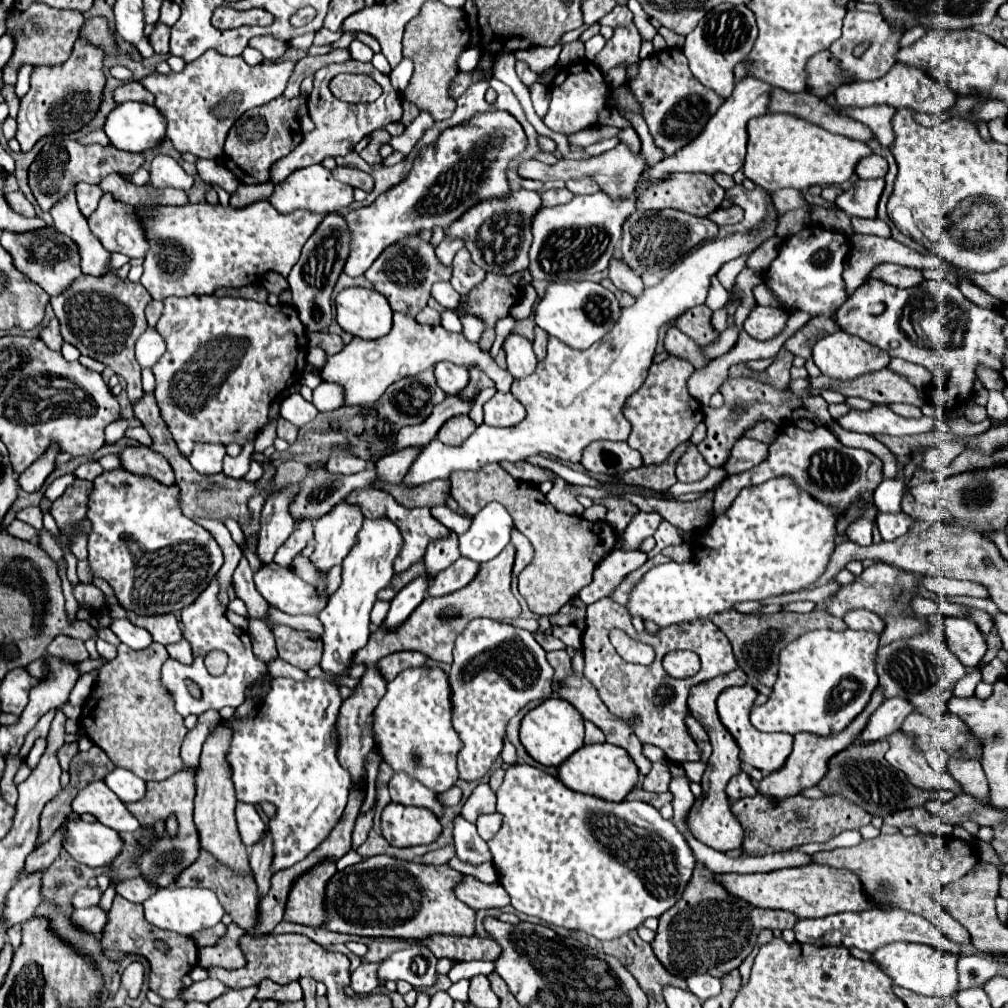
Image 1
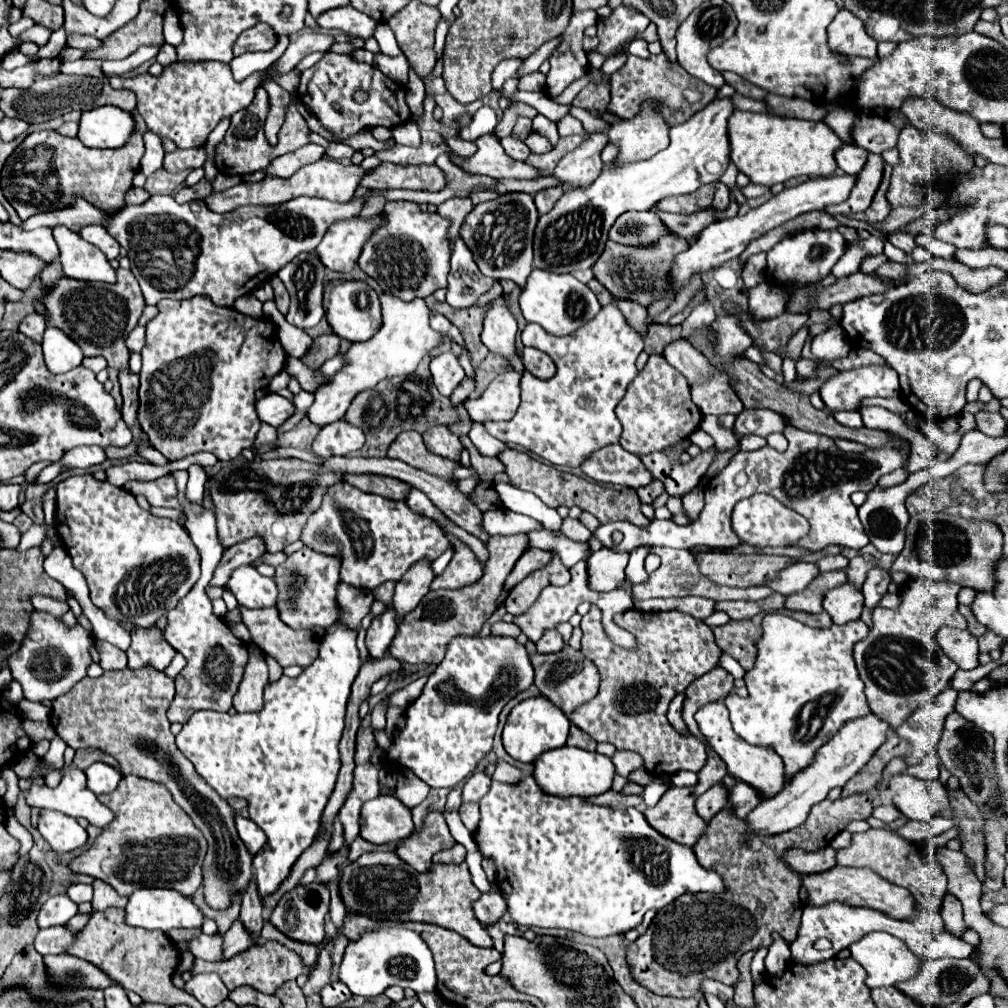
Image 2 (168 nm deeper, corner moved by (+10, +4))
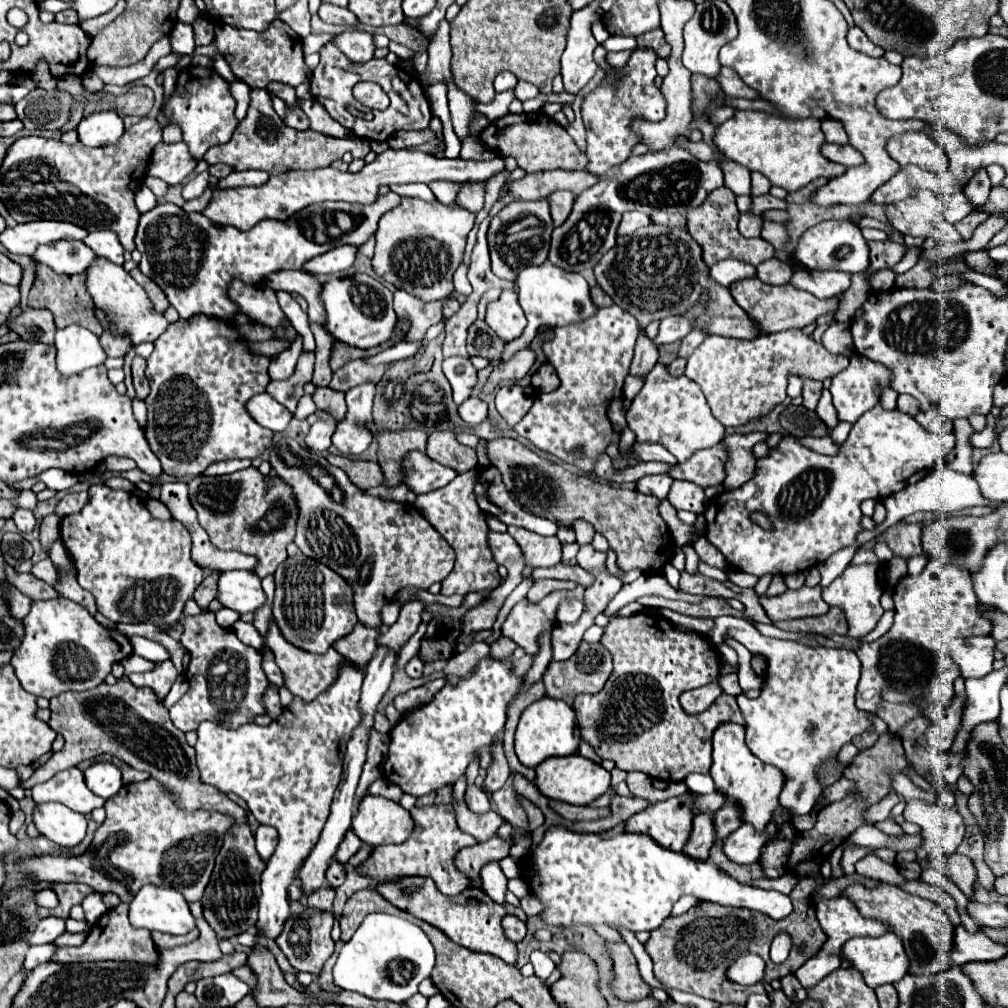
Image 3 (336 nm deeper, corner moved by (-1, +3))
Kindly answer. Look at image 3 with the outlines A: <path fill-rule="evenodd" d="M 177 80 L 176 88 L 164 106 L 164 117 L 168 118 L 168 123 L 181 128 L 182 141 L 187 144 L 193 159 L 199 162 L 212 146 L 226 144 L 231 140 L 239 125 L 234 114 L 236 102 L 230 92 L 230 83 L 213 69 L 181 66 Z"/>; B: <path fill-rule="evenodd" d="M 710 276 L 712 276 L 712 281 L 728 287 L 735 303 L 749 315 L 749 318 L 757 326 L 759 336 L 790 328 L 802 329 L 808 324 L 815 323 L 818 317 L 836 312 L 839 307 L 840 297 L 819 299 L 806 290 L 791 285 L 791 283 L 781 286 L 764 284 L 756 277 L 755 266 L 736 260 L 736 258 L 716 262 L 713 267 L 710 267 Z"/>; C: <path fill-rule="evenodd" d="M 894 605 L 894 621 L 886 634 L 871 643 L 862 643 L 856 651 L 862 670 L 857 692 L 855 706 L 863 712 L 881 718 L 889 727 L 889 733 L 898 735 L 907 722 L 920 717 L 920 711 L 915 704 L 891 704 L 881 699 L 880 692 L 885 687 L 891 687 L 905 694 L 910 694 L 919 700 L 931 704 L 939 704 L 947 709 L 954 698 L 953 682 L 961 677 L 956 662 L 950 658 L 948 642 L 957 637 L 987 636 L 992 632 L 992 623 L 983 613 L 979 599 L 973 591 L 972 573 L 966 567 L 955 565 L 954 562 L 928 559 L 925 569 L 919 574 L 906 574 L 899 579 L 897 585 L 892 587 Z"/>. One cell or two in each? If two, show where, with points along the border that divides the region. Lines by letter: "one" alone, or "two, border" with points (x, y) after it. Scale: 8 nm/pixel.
A: one
B: two, border (755, 277), (738, 279), (727, 286)
C: one

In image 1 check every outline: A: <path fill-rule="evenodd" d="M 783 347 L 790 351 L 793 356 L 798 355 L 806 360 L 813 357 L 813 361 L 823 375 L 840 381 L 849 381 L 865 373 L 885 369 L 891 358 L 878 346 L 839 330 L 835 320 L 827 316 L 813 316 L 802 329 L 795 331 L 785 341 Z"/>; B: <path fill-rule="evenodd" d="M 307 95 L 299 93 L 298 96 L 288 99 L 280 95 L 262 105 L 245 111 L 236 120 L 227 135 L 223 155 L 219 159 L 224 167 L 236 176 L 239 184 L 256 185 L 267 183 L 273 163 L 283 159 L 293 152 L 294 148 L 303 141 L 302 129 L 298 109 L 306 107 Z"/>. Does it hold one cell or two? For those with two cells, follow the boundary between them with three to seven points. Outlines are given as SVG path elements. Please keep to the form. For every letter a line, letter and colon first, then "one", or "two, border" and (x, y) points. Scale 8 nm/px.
A: two, border (838, 330), (821, 337), (812, 346), (812, 356)
B: one

